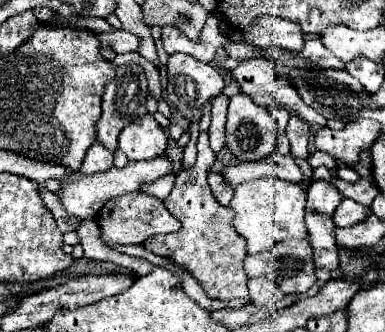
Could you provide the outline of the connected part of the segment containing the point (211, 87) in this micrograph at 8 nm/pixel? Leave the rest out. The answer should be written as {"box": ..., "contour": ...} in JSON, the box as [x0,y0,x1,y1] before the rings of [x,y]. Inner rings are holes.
{"box":[168,54,226,122],"contour":[[[172,54],[168,60],[168,102],[170,106],[190,122],[200,120],[204,112],[204,104],[214,96],[220,94],[226,82],[218,74],[212,64],[200,62],[188,54]]]}

